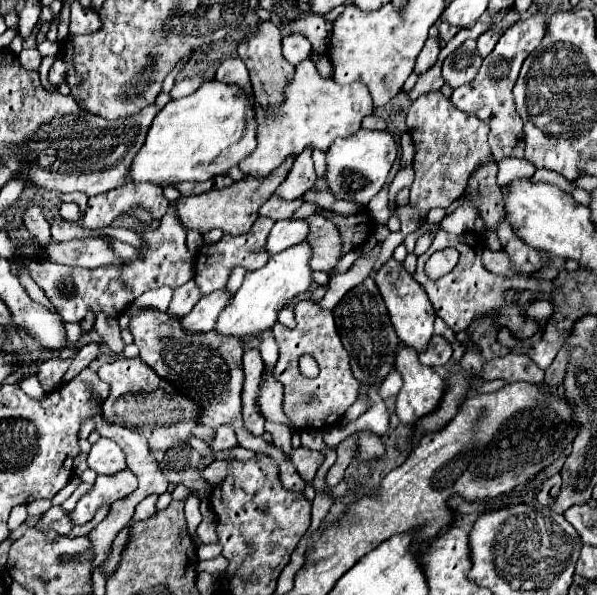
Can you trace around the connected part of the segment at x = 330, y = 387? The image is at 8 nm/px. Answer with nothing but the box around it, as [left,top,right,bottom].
[273,301,359,431]

